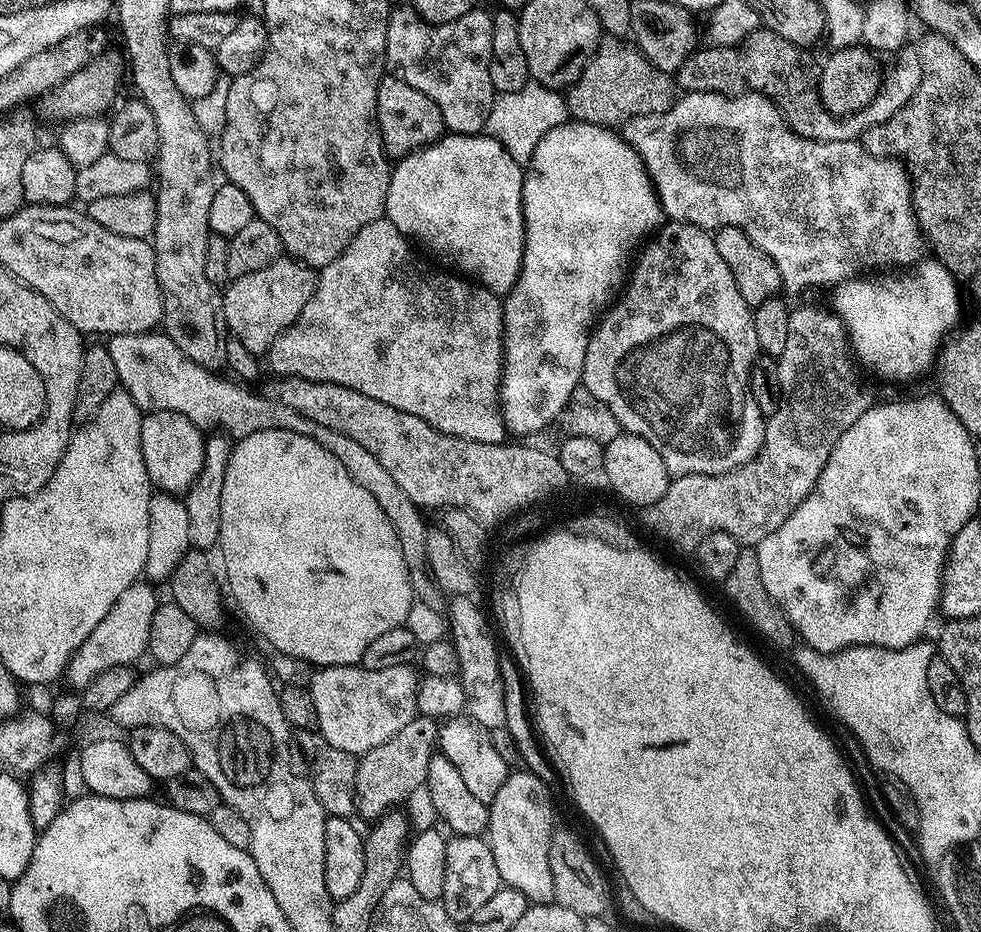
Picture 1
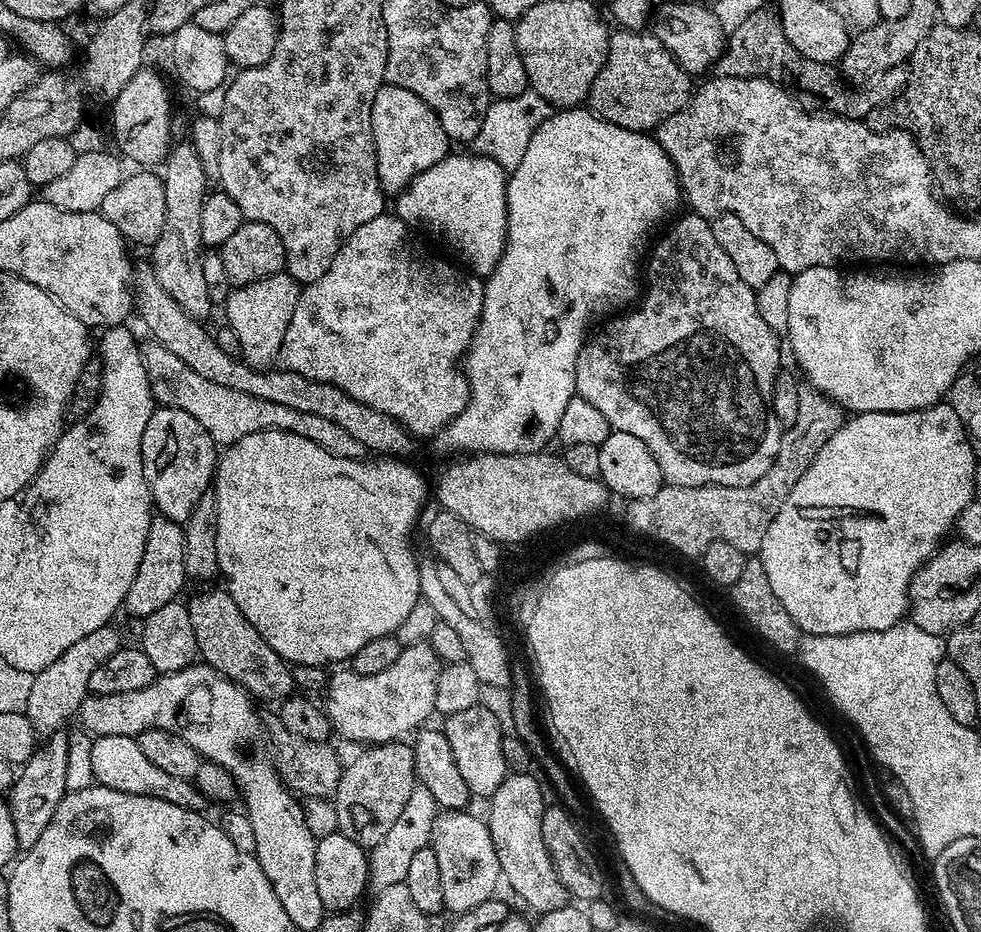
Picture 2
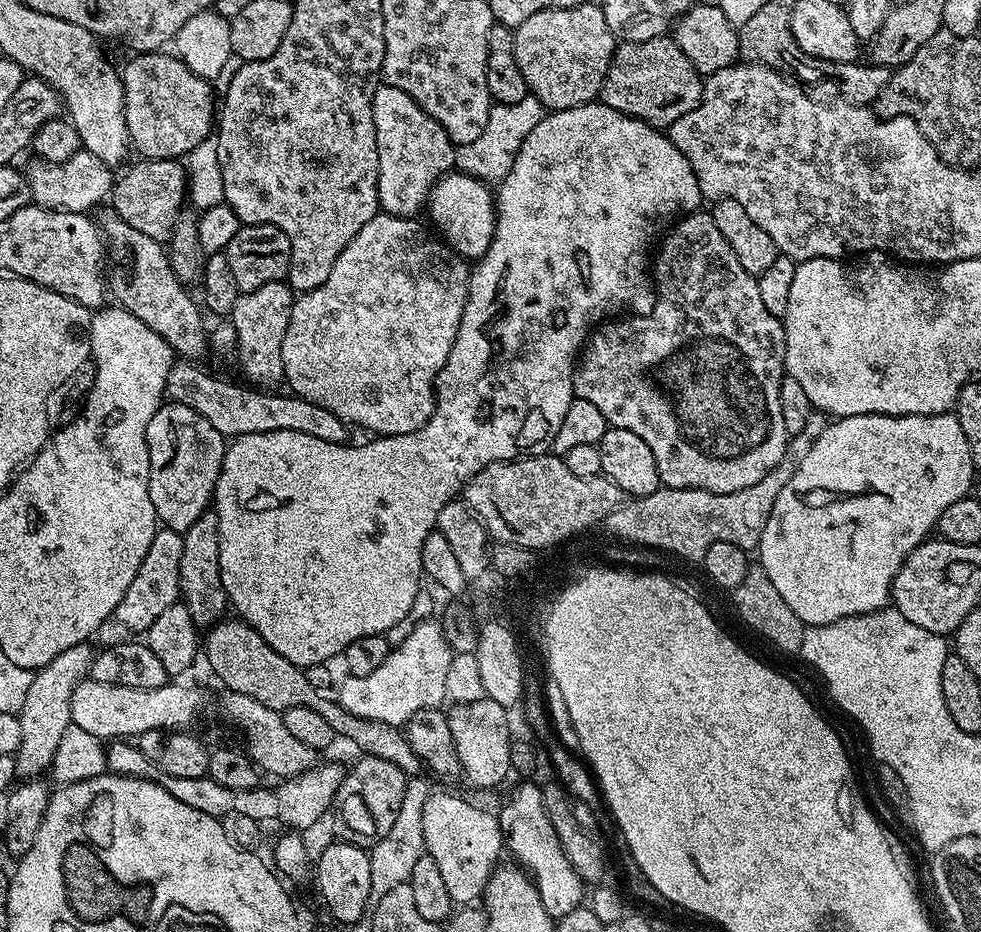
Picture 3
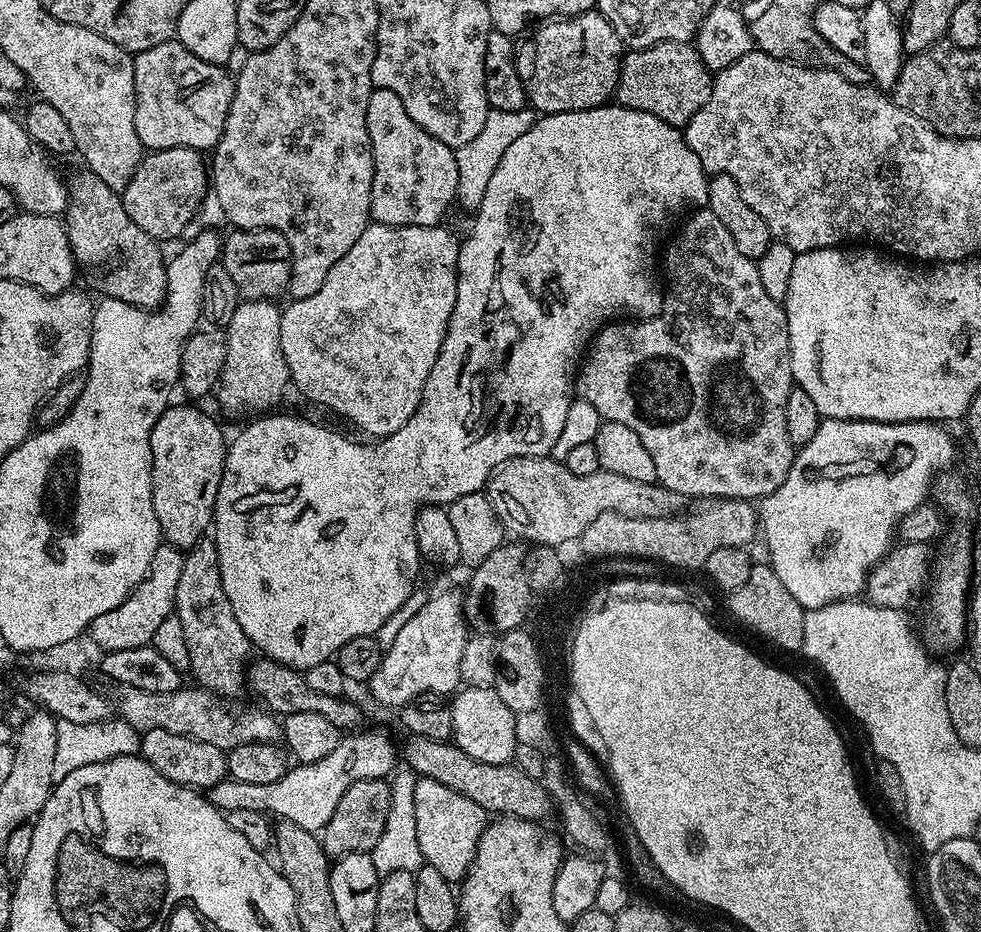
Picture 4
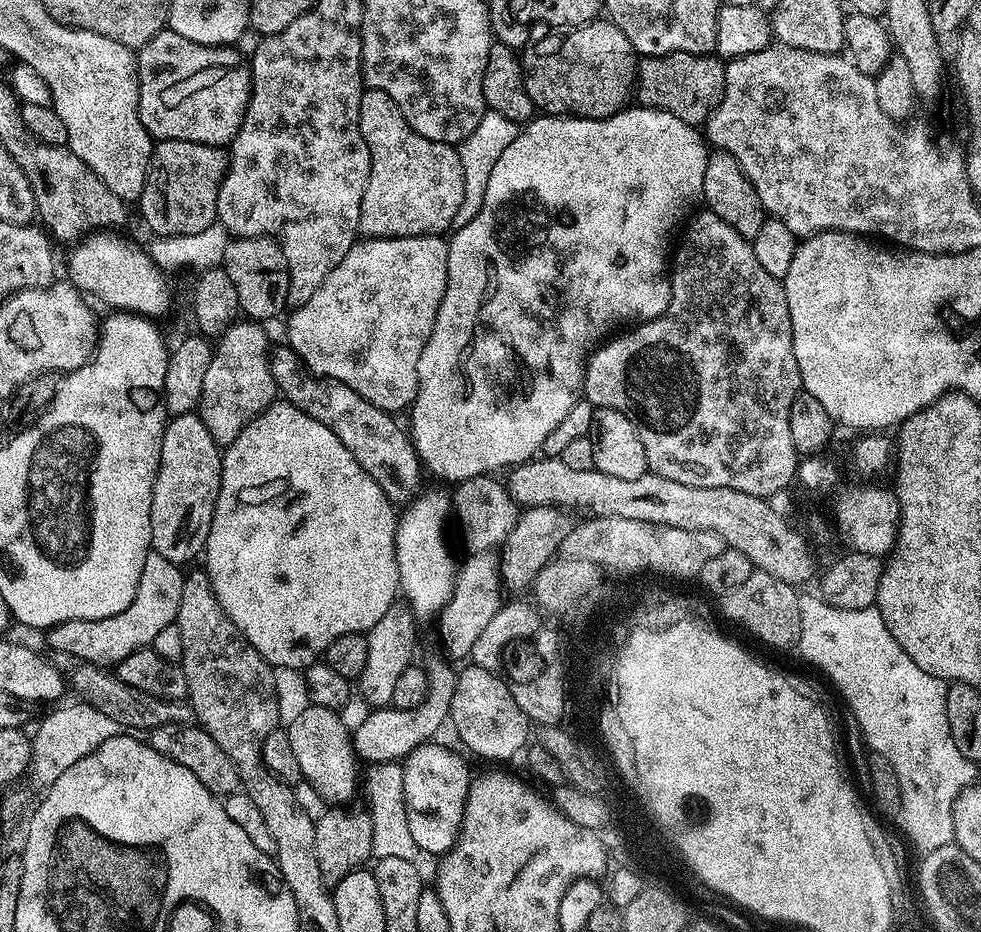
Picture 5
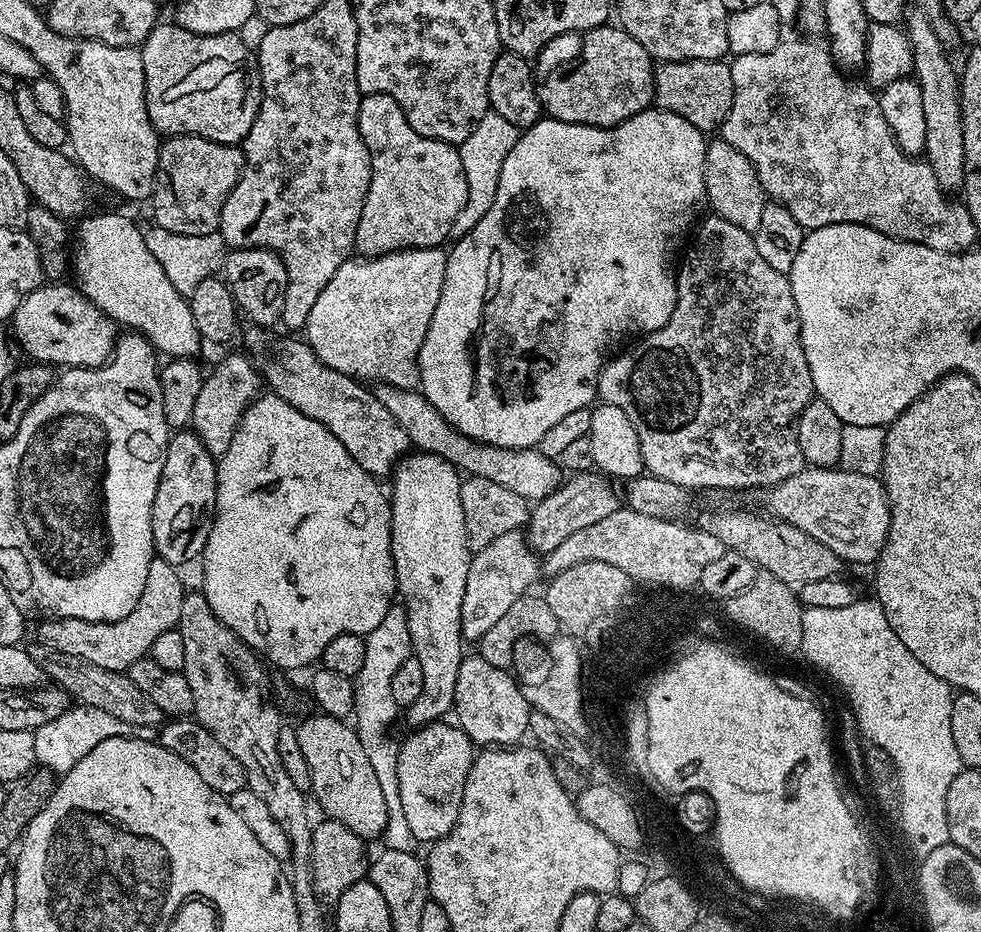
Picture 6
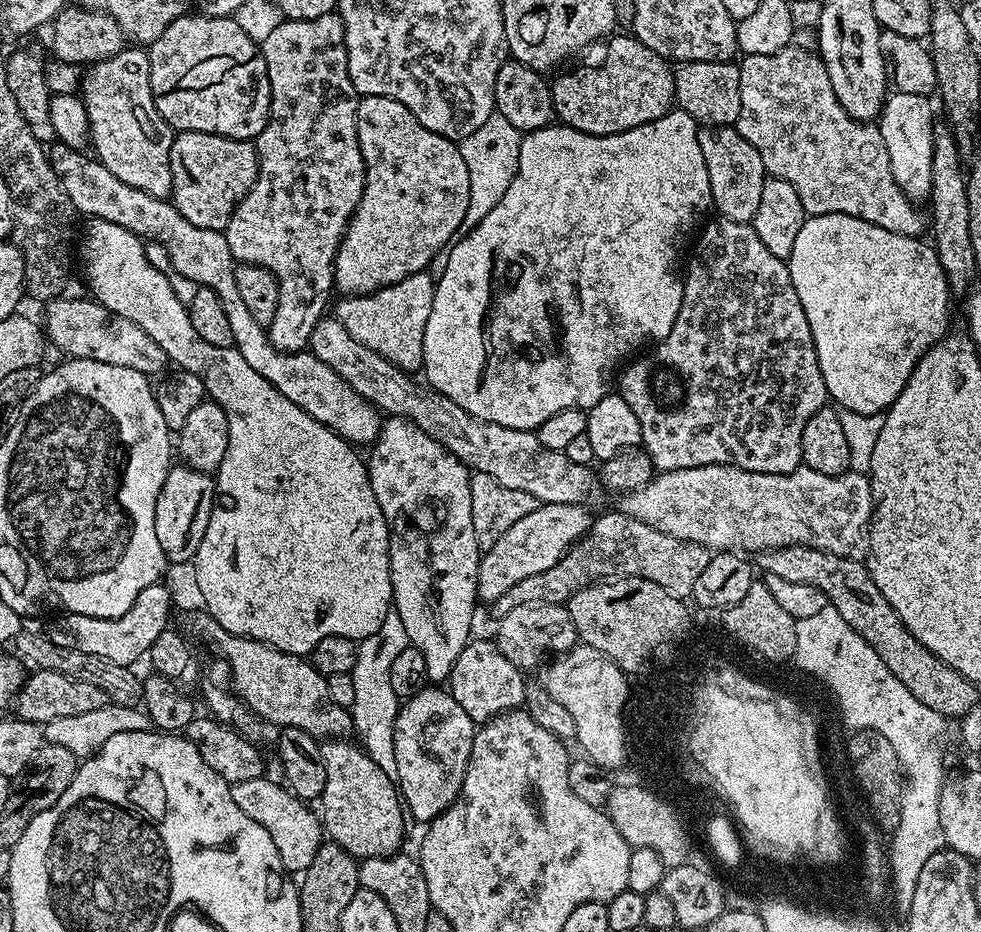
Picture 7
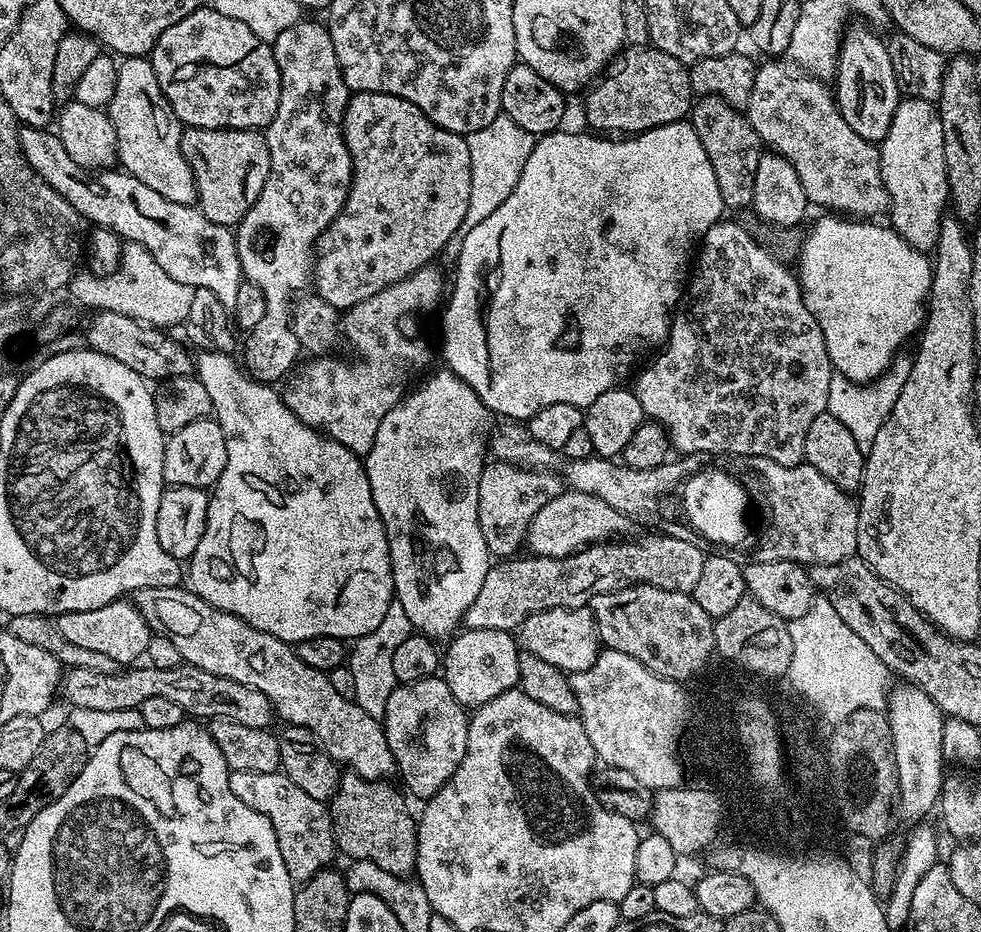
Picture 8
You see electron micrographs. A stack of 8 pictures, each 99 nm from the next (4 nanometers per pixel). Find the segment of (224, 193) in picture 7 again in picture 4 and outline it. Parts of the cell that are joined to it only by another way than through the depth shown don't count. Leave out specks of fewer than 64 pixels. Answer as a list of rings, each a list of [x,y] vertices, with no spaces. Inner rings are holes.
[[[167,148],[157,152],[149,151],[141,160],[138,170],[134,170],[134,178],[130,178],[122,194],[126,214],[130,214],[130,218],[134,218],[134,222],[142,226],[142,230],[146,230],[146,234],[153,236],[157,242],[165,242],[164,240],[172,240],[175,236],[182,235],[187,230],[188,223],[195,218],[196,211],[199,210],[200,203],[204,200],[204,195],[209,195],[210,168],[205,157],[203,160],[200,156],[203,155],[195,148]]]

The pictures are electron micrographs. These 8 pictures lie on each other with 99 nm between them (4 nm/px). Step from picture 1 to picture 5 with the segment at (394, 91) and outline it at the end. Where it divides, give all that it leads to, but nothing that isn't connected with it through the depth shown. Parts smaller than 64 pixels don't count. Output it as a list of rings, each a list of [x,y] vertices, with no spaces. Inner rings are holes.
[[[365,87],[358,114],[362,138],[366,138],[366,146],[370,150],[370,178],[366,182],[366,194],[362,194],[360,232],[368,238],[438,236],[447,233],[452,228],[454,214],[458,214],[458,206],[462,206],[462,162],[459,151],[453,145],[422,138],[422,134],[418,134],[410,122],[402,118],[402,110],[398,110],[394,98],[382,90]]]

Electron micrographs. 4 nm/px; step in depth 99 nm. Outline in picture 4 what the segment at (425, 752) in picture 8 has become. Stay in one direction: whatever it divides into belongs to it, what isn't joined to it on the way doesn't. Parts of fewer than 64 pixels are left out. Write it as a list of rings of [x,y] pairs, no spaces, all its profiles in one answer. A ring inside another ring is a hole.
[[[421,776],[414,786],[414,822],[418,826],[418,846],[424,855],[424,863],[434,866],[434,870],[438,870],[438,874],[442,874],[442,878],[446,878],[452,885],[459,885],[472,864],[480,836],[490,823],[489,813],[478,806],[478,802],[470,802],[470,798],[458,794],[458,790],[450,790],[450,786],[434,778]]]

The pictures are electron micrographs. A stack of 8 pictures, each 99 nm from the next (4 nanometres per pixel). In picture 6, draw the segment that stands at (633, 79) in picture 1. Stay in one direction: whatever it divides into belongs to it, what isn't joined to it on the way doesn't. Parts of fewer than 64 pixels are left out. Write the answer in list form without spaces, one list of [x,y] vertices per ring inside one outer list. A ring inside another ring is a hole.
[[[665,60],[655,65],[652,73],[652,99],[662,112],[686,118],[690,126],[708,134],[719,129],[734,98],[734,78],[724,60]]]

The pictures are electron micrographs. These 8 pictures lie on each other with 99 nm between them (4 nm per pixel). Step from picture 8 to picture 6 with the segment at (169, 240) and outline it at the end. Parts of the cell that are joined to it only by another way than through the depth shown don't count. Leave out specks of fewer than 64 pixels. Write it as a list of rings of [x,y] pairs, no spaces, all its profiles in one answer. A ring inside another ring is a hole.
[[[249,323],[243,329],[242,340],[244,336],[245,348],[243,351],[257,372],[260,373],[263,383],[267,387],[269,384],[272,387],[269,389],[275,395],[290,402],[290,406],[294,406],[294,410],[302,410],[302,414],[306,414],[306,418],[314,418],[314,422],[322,422],[322,426],[326,426],[326,430],[330,430],[330,434],[334,434],[334,438],[338,438],[338,442],[342,442],[342,446],[346,446],[350,458],[354,458],[354,462],[358,462],[358,466],[362,466],[362,470],[366,470],[371,476],[377,478],[391,477],[396,465],[400,463],[410,448],[408,435],[406,430],[402,430],[402,426],[398,426],[398,418],[394,418],[394,414],[390,414],[390,410],[386,410],[386,406],[382,406],[382,402],[376,397],[376,393],[371,387],[365,386],[354,376],[347,376],[326,366],[316,357],[312,347],[303,339],[295,340],[292,337],[295,335],[284,335],[288,336],[279,336],[276,330],[269,330],[267,327],[253,323]]]

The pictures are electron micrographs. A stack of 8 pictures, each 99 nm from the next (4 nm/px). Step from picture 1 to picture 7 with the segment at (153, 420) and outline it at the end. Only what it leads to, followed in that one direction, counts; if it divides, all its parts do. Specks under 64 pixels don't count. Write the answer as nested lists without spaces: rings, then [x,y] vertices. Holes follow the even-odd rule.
[[[187,466],[176,467],[169,467],[166,482],[162,482],[162,490],[154,506],[154,530],[169,565],[195,561],[196,551],[198,546],[202,546],[210,514],[218,500],[215,479],[209,473]]]

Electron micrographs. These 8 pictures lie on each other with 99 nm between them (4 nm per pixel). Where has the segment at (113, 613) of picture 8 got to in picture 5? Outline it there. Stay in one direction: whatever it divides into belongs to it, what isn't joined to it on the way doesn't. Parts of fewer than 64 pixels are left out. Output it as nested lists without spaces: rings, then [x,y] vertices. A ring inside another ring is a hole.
[[[149,551],[146,562],[142,562],[142,578],[138,582],[138,590],[134,594],[134,602],[122,610],[122,614],[110,614],[110,618],[98,618],[97,620],[71,620],[55,627],[47,629],[48,644],[56,654],[74,654],[74,658],[82,658],[82,662],[96,664],[100,668],[115,669],[122,658],[134,654],[134,650],[151,648],[154,637],[158,635],[165,626],[175,624],[178,606],[182,606],[182,582],[185,573],[181,565],[170,562],[170,558],[162,558],[162,554]]]

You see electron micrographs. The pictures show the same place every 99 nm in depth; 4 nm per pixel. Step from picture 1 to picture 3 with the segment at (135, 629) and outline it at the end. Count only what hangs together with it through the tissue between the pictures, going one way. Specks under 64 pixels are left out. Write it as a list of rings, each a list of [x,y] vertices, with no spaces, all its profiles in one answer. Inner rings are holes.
[[[85,642],[70,646],[70,650],[62,650],[62,654],[58,654],[58,658],[54,658],[45,668],[39,669],[34,682],[30,682],[26,703],[18,714],[22,726],[22,742],[15,755],[17,777],[40,778],[51,769],[58,742],[62,742],[62,734],[73,727],[70,698],[74,694],[74,686],[81,684],[89,675],[94,655],[94,648],[90,645]]]

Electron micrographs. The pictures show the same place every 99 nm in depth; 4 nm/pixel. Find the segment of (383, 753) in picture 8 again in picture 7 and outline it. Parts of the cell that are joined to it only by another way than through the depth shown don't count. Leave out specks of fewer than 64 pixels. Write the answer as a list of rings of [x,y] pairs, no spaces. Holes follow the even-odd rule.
[[[207,614],[193,618],[192,632],[193,637],[195,637],[194,635],[200,636],[202,643],[209,644],[216,651],[213,653],[219,659],[228,663],[232,671],[233,689],[238,693],[240,699],[248,705],[250,711],[265,725],[267,725],[266,723],[276,724],[277,729],[297,728],[298,730],[306,730],[306,734],[317,738],[344,738],[349,735],[347,732],[353,731],[351,711],[334,703],[330,698],[328,677],[321,674],[305,657],[286,654],[275,648],[274,645],[261,640],[230,634],[226,630],[222,630],[222,626],[218,626],[218,622],[213,616]]]

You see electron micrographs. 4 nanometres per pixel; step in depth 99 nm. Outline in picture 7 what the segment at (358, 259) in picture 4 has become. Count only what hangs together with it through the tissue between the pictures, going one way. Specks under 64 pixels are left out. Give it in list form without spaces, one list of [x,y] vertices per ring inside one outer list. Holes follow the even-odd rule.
[[[427,271],[419,272],[418,274],[410,274],[406,278],[402,278],[400,282],[394,282],[390,286],[380,288],[377,292],[366,292],[362,296],[345,295],[344,300],[337,299],[336,312],[334,312],[335,319],[342,322],[342,326],[346,326],[346,330],[350,330],[350,334],[354,334],[354,338],[358,338],[358,342],[362,342],[362,346],[366,346],[370,350],[374,350],[382,358],[389,360],[391,364],[397,364],[398,367],[404,369],[409,374],[416,374],[424,367],[424,335],[426,334],[426,318],[430,318],[430,306],[434,306],[434,290],[436,289],[436,280],[433,277],[428,277]]]

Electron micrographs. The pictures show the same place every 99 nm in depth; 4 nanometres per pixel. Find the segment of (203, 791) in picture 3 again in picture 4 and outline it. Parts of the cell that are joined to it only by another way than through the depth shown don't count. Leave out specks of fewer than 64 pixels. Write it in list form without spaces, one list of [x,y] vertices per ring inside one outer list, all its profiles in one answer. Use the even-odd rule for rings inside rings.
[[[356,730],[351,734],[341,735],[338,746],[318,762],[297,763],[289,767],[288,773],[278,782],[266,782],[266,786],[254,786],[254,782],[238,782],[225,778],[213,788],[207,789],[206,795],[215,808],[228,813],[230,810],[258,810],[269,817],[294,822],[302,830],[323,833],[330,822],[342,794],[350,790],[354,782],[363,780],[382,780],[391,777],[397,771],[398,748],[384,732],[364,732]]]

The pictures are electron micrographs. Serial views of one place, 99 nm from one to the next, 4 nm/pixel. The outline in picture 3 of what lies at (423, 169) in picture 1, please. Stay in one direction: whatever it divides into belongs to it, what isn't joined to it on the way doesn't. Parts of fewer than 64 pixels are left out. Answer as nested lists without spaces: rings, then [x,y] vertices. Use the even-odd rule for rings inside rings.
[[[459,170],[449,172],[432,189],[432,195],[428,197],[426,212],[427,215],[432,215],[432,220],[436,223],[437,228],[435,228],[435,231],[439,233],[444,243],[453,252],[463,256],[469,262],[475,262],[486,254],[486,250],[494,238],[494,230],[496,229],[496,206],[493,189],[485,184],[483,180],[467,176],[466,173]]]

